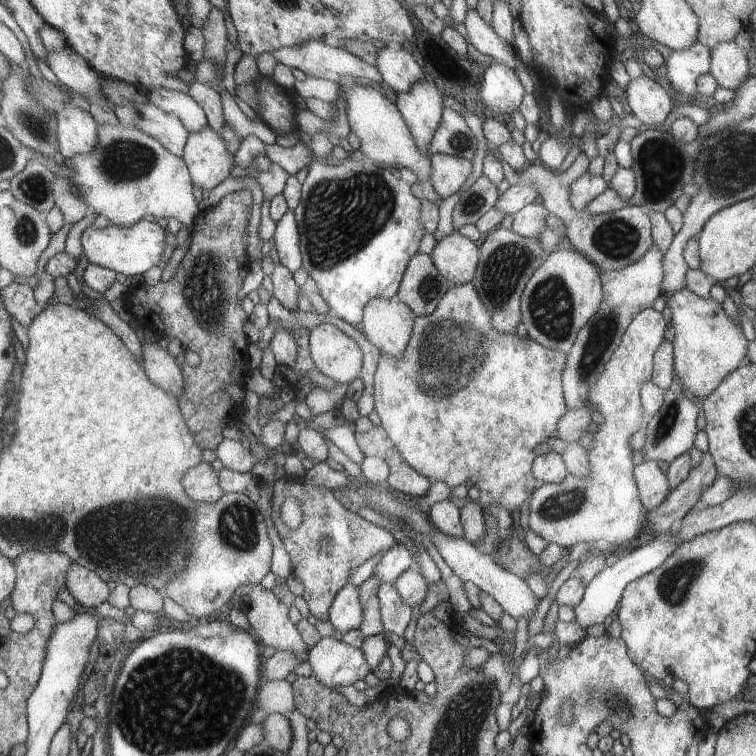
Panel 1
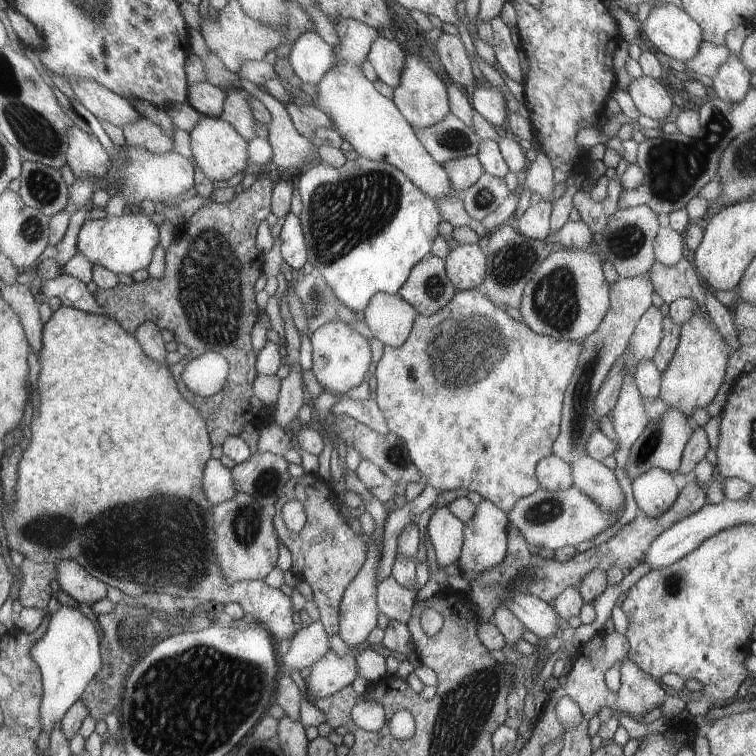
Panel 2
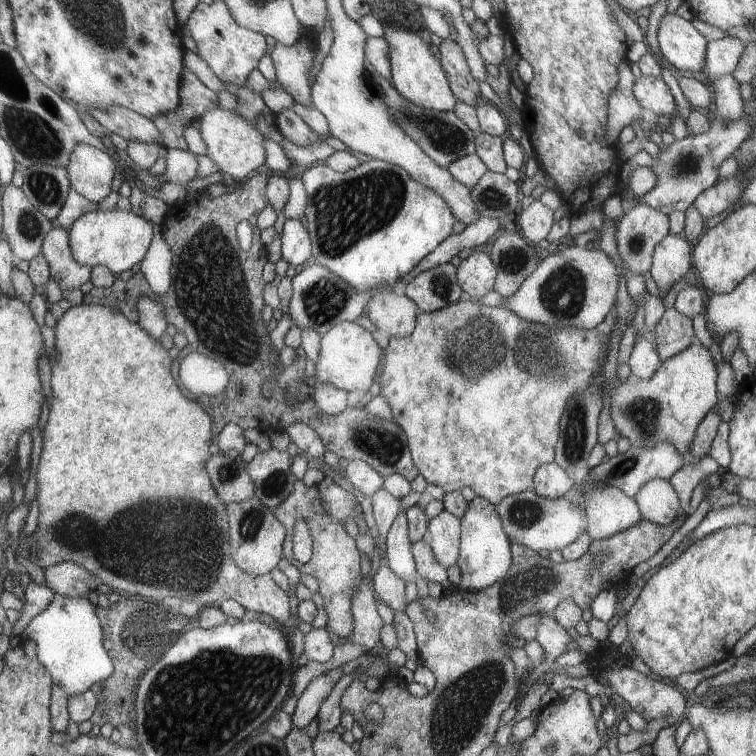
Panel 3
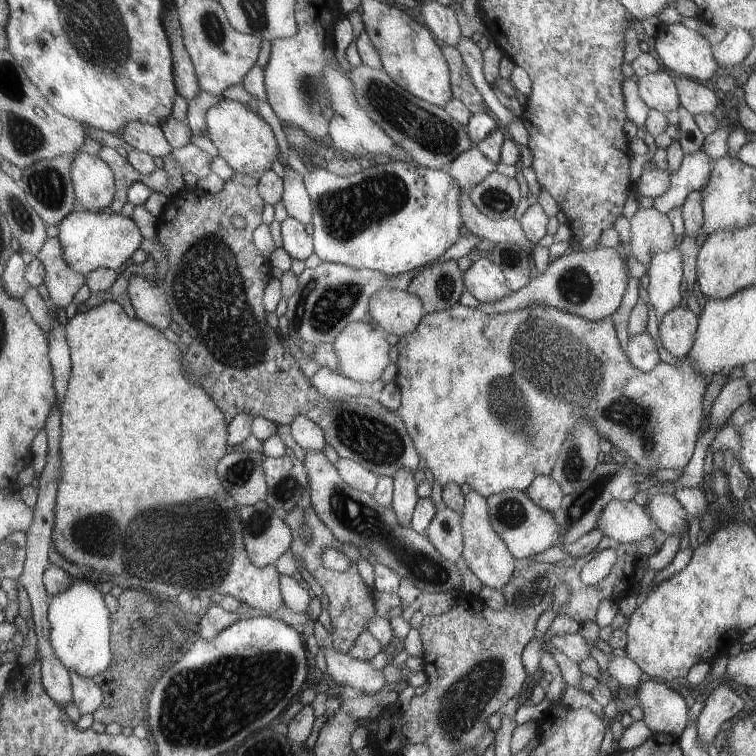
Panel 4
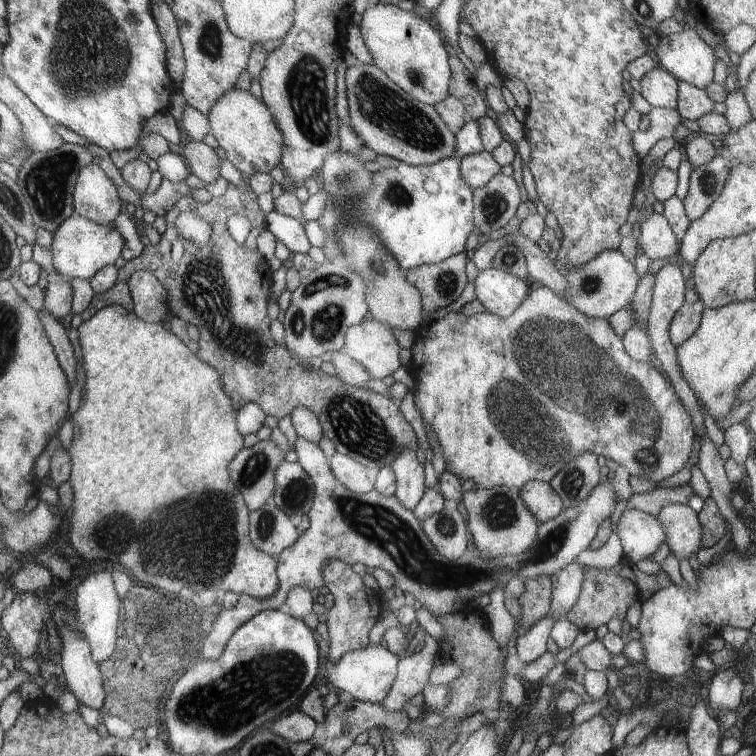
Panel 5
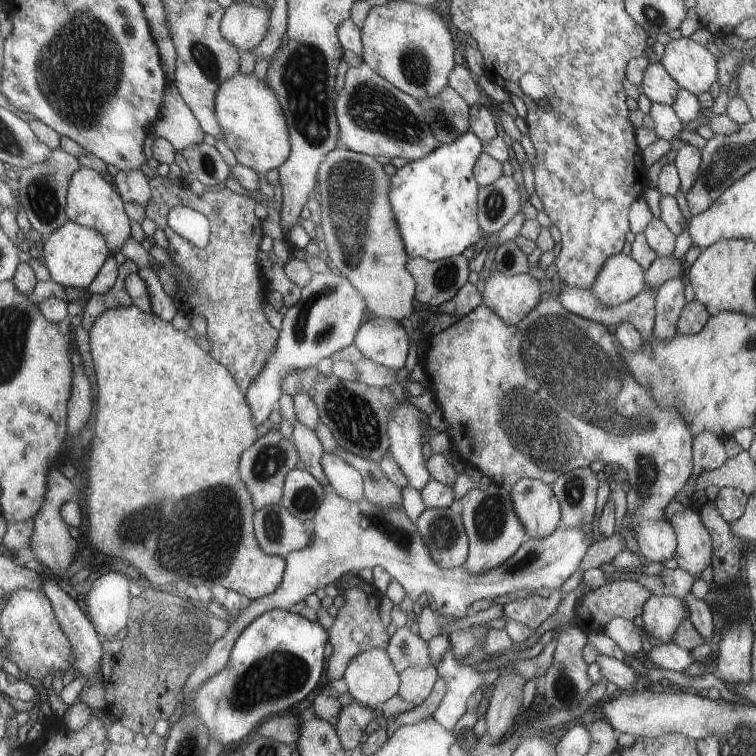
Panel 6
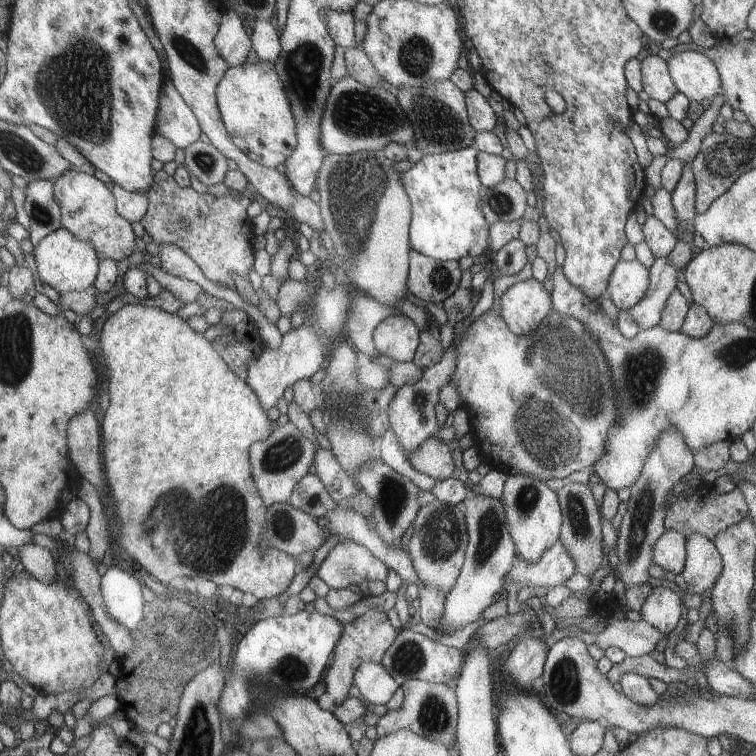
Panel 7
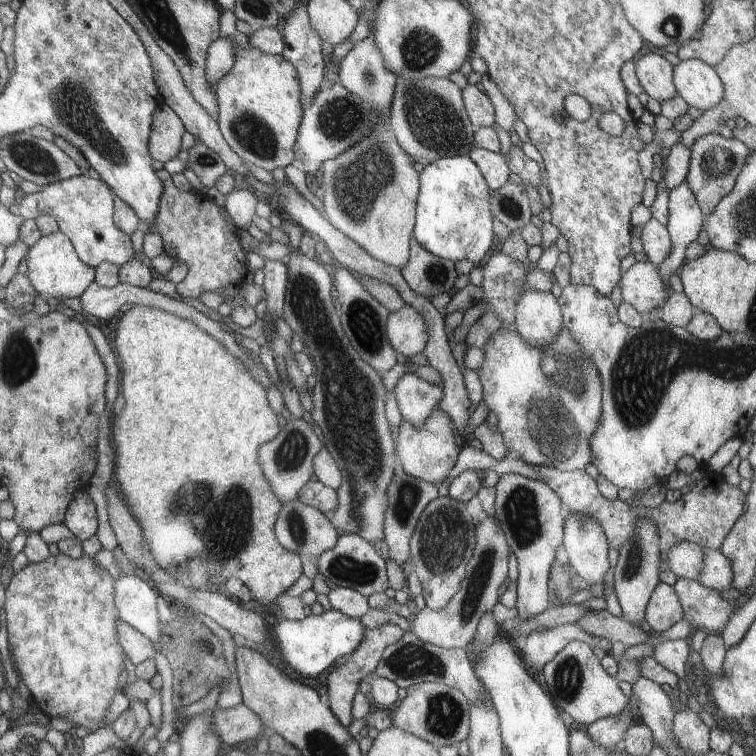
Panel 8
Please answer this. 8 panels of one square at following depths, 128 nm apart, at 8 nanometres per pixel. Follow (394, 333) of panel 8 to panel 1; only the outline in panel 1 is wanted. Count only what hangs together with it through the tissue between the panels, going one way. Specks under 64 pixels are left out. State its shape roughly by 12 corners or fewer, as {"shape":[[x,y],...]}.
{"shape":[[330,323],[309,332],[316,368],[351,383],[358,344]]}

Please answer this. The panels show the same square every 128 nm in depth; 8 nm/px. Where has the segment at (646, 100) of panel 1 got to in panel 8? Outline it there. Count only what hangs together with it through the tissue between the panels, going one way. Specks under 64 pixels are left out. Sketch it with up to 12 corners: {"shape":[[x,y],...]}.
{"shape":[[653,52],[636,64],[650,97],[677,97],[673,66]]}

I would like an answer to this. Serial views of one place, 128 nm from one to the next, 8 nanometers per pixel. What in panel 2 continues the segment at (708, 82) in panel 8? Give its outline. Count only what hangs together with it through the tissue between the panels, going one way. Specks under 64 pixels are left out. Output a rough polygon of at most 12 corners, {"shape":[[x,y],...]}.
{"shape":[[654,2],[643,42],[682,62],[704,43],[684,9]]}

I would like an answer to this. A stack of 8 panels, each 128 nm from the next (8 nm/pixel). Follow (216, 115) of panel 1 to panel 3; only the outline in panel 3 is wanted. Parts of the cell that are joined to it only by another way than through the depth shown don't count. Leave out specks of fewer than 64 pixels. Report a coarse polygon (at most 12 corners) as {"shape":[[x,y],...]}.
{"shape":[[187,69],[181,107],[151,119],[164,150],[188,151],[183,132],[219,107]]}

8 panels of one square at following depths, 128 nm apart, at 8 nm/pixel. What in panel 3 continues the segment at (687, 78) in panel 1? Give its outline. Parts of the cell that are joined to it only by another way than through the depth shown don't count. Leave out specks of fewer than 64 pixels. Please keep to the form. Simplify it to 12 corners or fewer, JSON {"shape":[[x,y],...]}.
{"shape":[[737,37],[710,40],[703,72],[732,73],[746,46]]}

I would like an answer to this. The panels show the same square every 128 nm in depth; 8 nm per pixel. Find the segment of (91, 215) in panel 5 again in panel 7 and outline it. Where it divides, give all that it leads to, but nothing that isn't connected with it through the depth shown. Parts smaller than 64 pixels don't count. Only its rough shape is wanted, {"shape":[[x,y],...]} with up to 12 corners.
{"shape":[[95,175],[56,180],[64,228],[100,262],[137,253],[130,221]]}

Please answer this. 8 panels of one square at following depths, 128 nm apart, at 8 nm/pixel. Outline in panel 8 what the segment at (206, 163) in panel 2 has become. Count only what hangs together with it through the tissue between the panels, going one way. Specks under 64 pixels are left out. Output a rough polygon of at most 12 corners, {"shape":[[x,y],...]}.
{"shape":[[236,45],[217,84],[224,140],[264,170],[295,164],[301,77]]}

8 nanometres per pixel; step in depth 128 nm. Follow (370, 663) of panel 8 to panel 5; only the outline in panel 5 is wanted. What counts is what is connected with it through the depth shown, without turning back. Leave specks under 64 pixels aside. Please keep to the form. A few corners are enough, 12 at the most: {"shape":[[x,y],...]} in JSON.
{"shape":[[340,560],[324,564],[334,595],[329,656],[366,648],[380,602]]}

